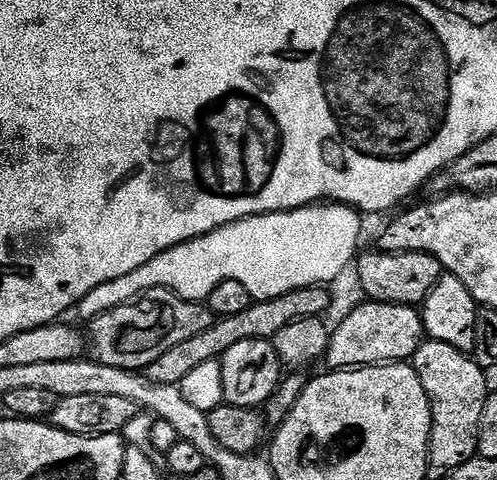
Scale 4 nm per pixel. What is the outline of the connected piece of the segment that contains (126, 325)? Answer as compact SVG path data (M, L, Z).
M152 288L136 300L115 306L115 310L107 310L88 321L87 348L92 359L103 366L137 372L149 368L155 358L163 358L167 350L195 338L195 334L203 334L203 330L207 330L214 319L208 303L185 300L165 288Z

